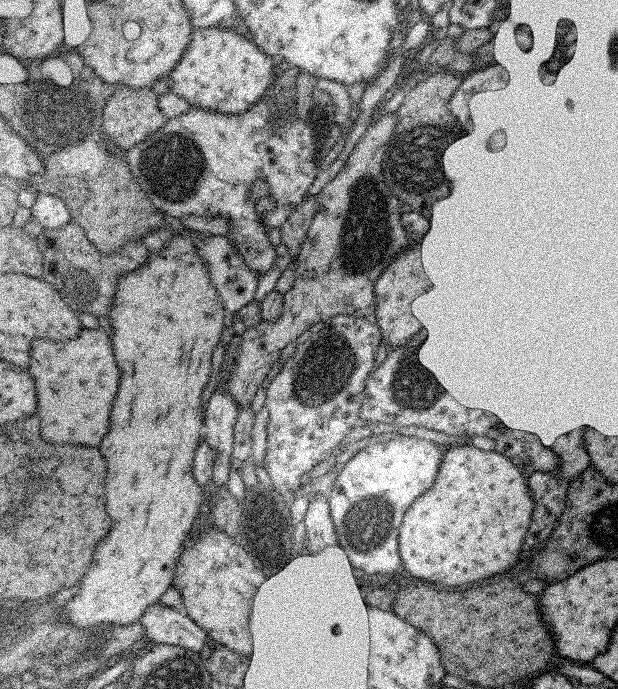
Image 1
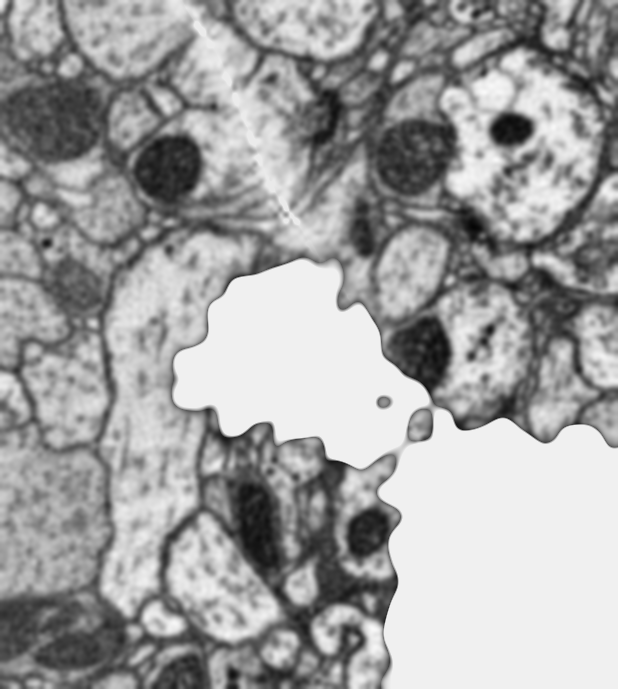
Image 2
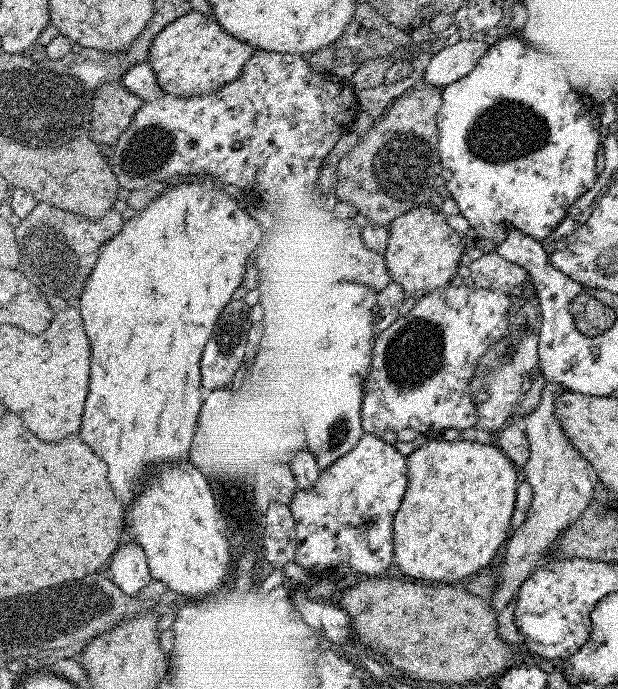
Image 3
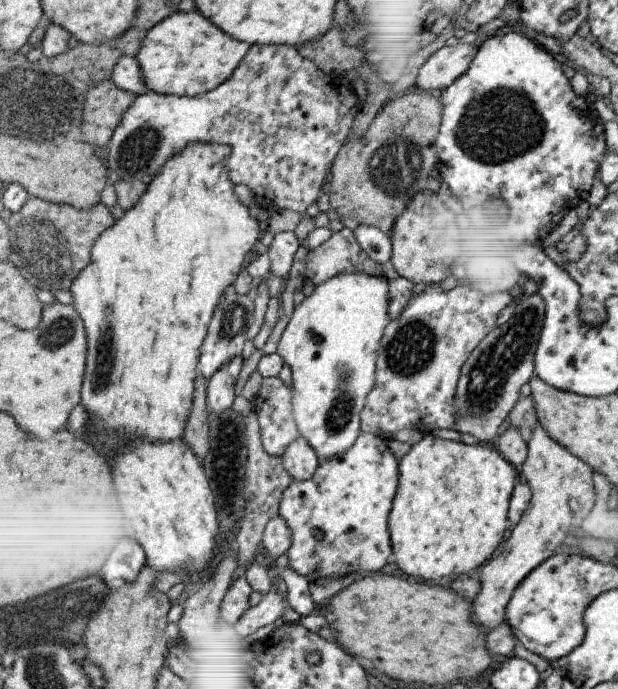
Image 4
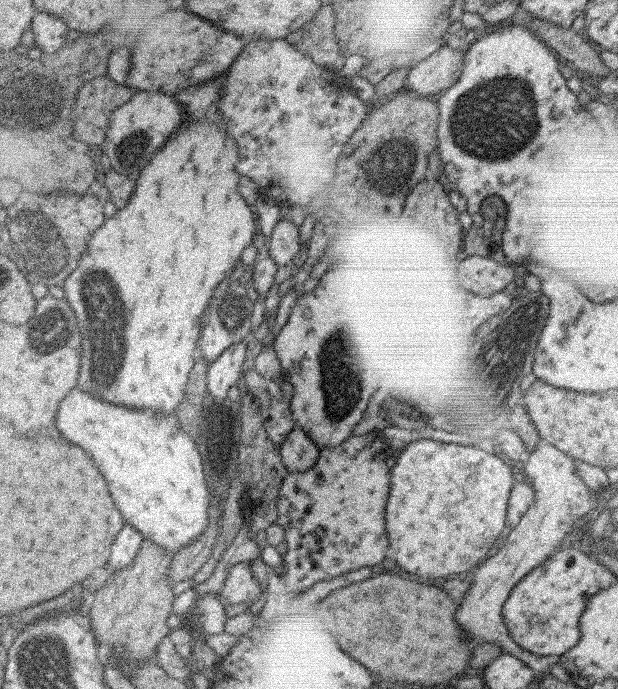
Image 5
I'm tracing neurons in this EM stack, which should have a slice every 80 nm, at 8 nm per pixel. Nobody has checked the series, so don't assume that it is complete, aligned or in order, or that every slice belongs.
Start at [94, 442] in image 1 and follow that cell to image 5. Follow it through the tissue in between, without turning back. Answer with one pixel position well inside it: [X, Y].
[23, 373]

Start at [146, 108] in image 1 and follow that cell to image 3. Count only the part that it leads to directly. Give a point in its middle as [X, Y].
[115, 106]

